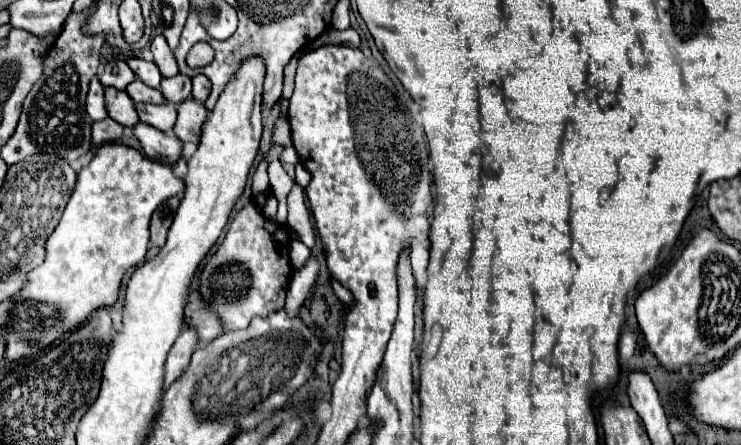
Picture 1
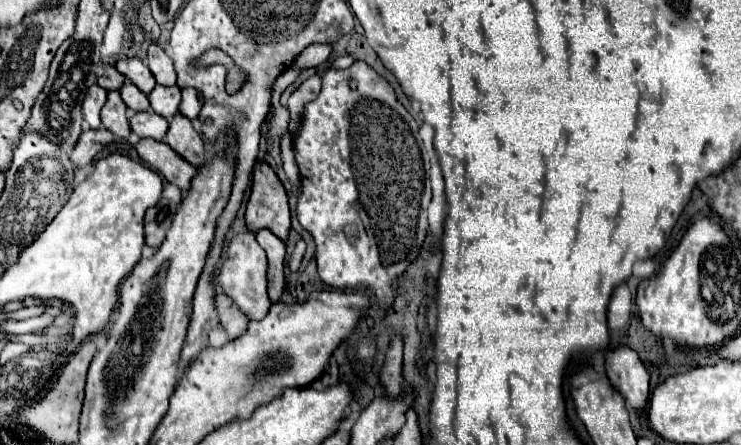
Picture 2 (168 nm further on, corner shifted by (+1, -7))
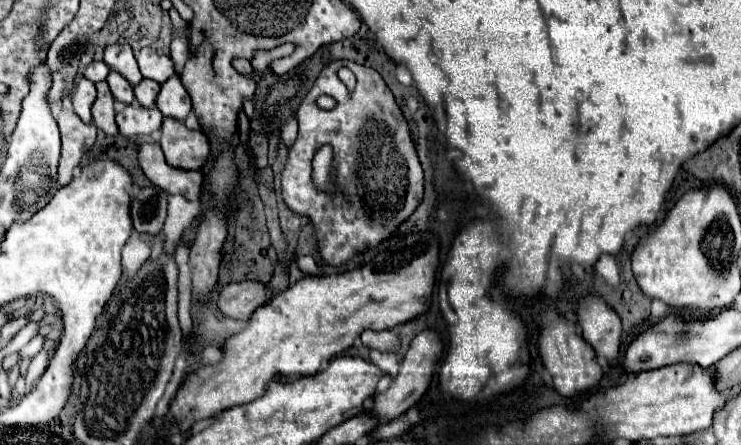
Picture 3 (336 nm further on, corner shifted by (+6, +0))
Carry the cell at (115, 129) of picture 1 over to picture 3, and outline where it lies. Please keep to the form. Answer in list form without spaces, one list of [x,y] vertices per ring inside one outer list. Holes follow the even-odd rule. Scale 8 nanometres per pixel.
[[[61,108],[59,116],[59,130],[61,130],[61,158],[57,166],[57,182],[65,186],[73,170],[79,166],[85,150],[95,144],[95,124],[83,124],[79,116],[71,108]]]

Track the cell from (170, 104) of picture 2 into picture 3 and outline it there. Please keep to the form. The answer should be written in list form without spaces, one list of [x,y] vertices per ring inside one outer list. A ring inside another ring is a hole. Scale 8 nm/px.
[[[141,80],[133,90],[135,90],[135,98],[143,108],[153,108],[155,106],[155,98],[159,92],[159,84],[153,80]]]

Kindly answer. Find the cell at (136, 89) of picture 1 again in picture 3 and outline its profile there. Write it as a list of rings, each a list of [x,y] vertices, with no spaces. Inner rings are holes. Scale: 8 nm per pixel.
[[[109,72],[107,76],[107,84],[115,96],[115,100],[119,102],[125,102],[125,104],[133,104],[135,102],[135,96],[133,96],[133,86],[119,74],[119,72]]]

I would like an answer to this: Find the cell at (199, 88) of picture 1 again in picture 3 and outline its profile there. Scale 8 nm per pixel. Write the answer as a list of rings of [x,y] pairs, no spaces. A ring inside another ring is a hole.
[[[173,74],[163,86],[161,92],[157,94],[157,108],[161,110],[163,116],[175,118],[175,120],[185,120],[185,116],[191,112],[191,98],[187,90],[183,88],[181,80],[177,74]]]

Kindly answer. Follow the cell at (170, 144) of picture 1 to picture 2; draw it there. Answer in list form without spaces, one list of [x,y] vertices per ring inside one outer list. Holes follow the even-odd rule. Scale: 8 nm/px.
[[[140,139],[140,143],[136,145],[136,151],[138,151],[142,163],[148,165],[150,169],[158,171],[166,181],[178,185],[182,191],[186,191],[190,187],[196,167],[186,163],[186,159],[182,159],[178,153],[174,153],[170,149],[170,145],[166,145],[164,141]]]

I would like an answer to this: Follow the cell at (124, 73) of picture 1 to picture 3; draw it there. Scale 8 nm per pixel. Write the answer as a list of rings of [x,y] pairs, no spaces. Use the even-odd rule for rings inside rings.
[[[91,62],[85,70],[83,70],[83,76],[91,82],[101,82],[105,80],[105,76],[109,74],[109,66],[105,62]]]

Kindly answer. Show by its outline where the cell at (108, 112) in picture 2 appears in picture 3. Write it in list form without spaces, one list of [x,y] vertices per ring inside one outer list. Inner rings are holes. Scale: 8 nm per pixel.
[[[97,82],[97,100],[93,104],[93,124],[101,128],[105,134],[119,134],[115,124],[115,110],[113,110],[113,94],[105,82]]]

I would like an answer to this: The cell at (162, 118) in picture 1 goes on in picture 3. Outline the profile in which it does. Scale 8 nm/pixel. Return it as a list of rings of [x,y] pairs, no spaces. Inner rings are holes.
[[[127,106],[121,114],[115,116],[119,134],[123,136],[143,136],[151,134],[161,128],[163,116],[157,108],[141,108],[141,106]]]

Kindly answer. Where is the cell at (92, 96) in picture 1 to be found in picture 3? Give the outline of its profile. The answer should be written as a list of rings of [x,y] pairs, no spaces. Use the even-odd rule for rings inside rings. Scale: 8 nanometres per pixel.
[[[81,78],[75,92],[71,94],[71,100],[73,100],[73,108],[77,112],[77,116],[89,124],[91,122],[91,106],[93,106],[93,100],[95,100],[95,84]]]

